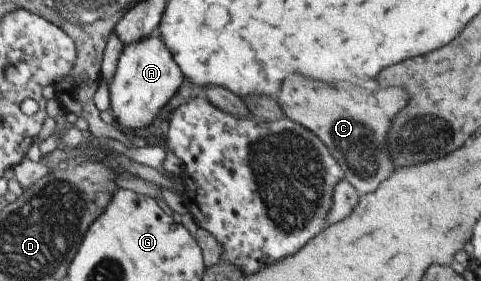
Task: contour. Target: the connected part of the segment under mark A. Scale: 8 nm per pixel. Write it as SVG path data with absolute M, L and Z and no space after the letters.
M155 32L138 43L126 45L119 55L116 72L109 85L110 109L115 122L123 130L150 125L176 95L183 77L170 49Z

